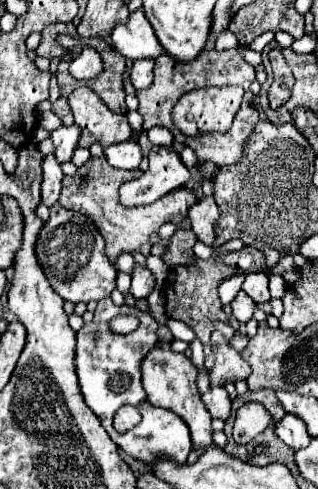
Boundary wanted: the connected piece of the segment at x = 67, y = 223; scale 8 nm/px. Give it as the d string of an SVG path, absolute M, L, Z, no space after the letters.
M55 204L51 208L51 218L41 228L41 236L37 240L37 258L53 290L67 302L87 304L91 300L107 298L115 290L117 270L105 258L105 242L85 214L73 214L71 210Z

